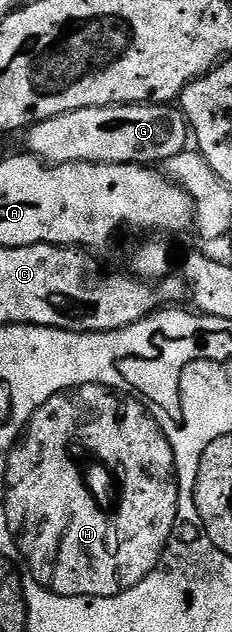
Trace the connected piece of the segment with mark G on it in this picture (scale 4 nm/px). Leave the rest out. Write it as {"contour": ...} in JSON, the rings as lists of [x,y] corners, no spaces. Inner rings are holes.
{"contour":[[[118,103],[116,107],[77,109],[26,128],[26,150],[48,165],[57,163],[141,163],[162,165],[189,143],[182,110],[157,103]]]}

